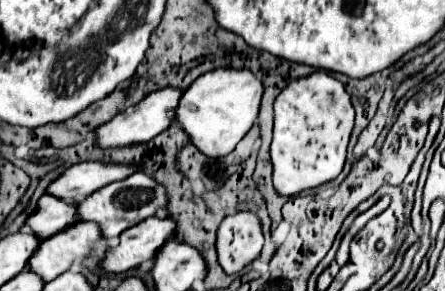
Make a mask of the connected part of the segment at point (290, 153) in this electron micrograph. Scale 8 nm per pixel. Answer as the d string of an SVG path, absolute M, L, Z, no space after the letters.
M315 72L309 78L291 82L275 100L275 138L270 145L275 192L291 198L337 178L345 164L353 118L355 112L345 86L327 72Z

